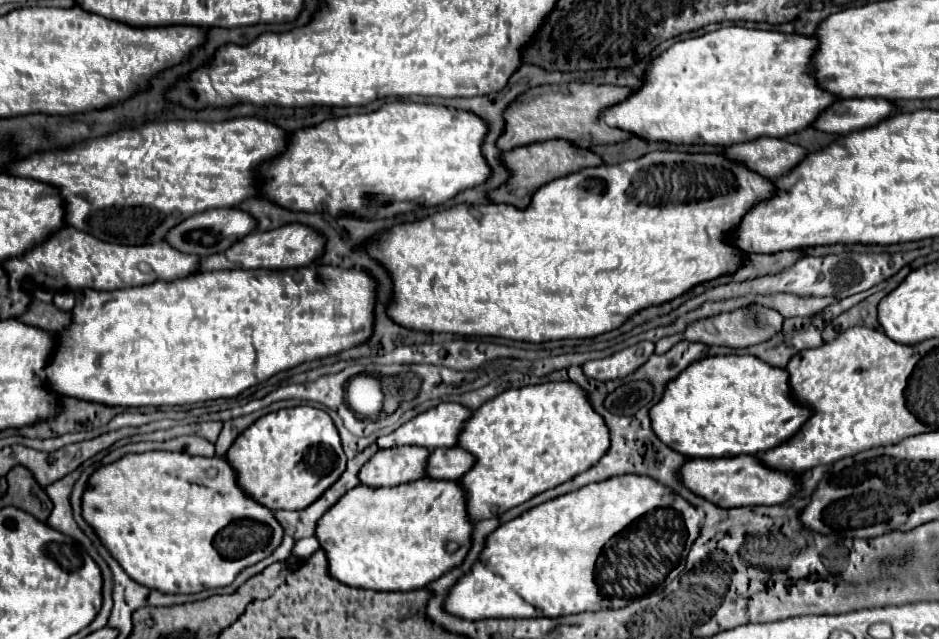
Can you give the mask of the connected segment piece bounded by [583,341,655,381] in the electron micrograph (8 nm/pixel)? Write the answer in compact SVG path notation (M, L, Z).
M641 341L637 345L631 345L611 357L587 361L583 365L583 371L587 377L597 381L609 381L609 379L623 379L635 369L639 369L651 355L655 345L651 341Z

